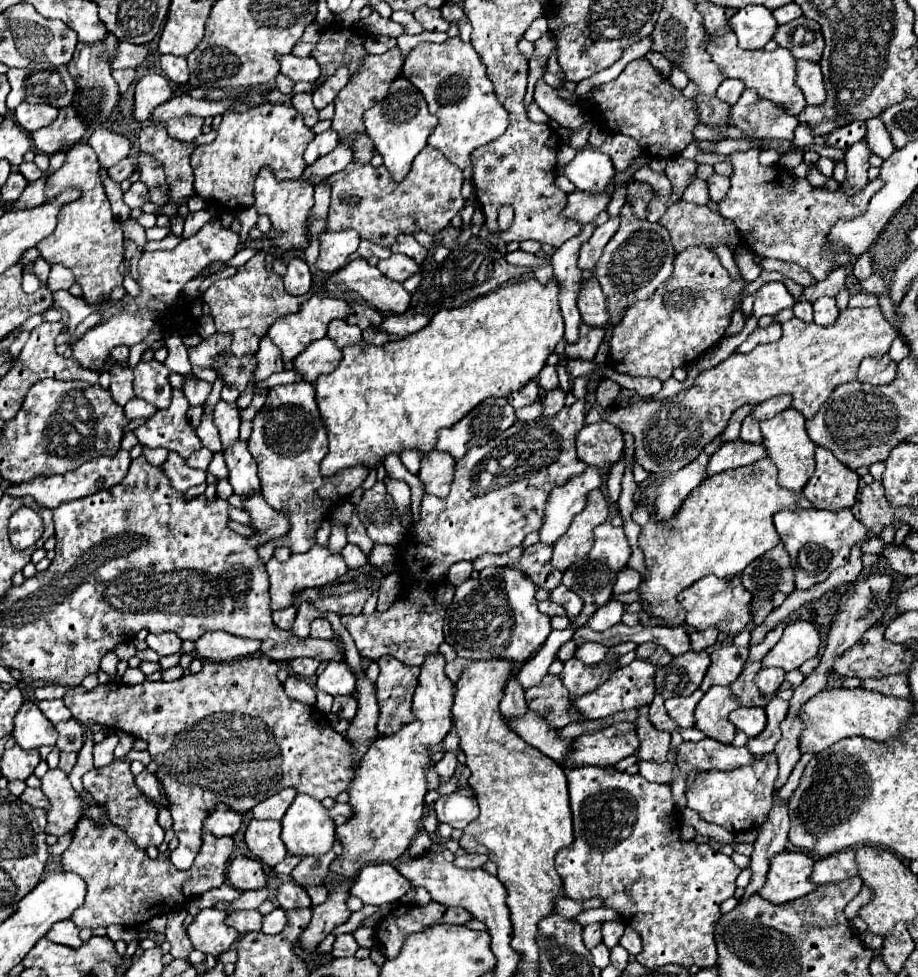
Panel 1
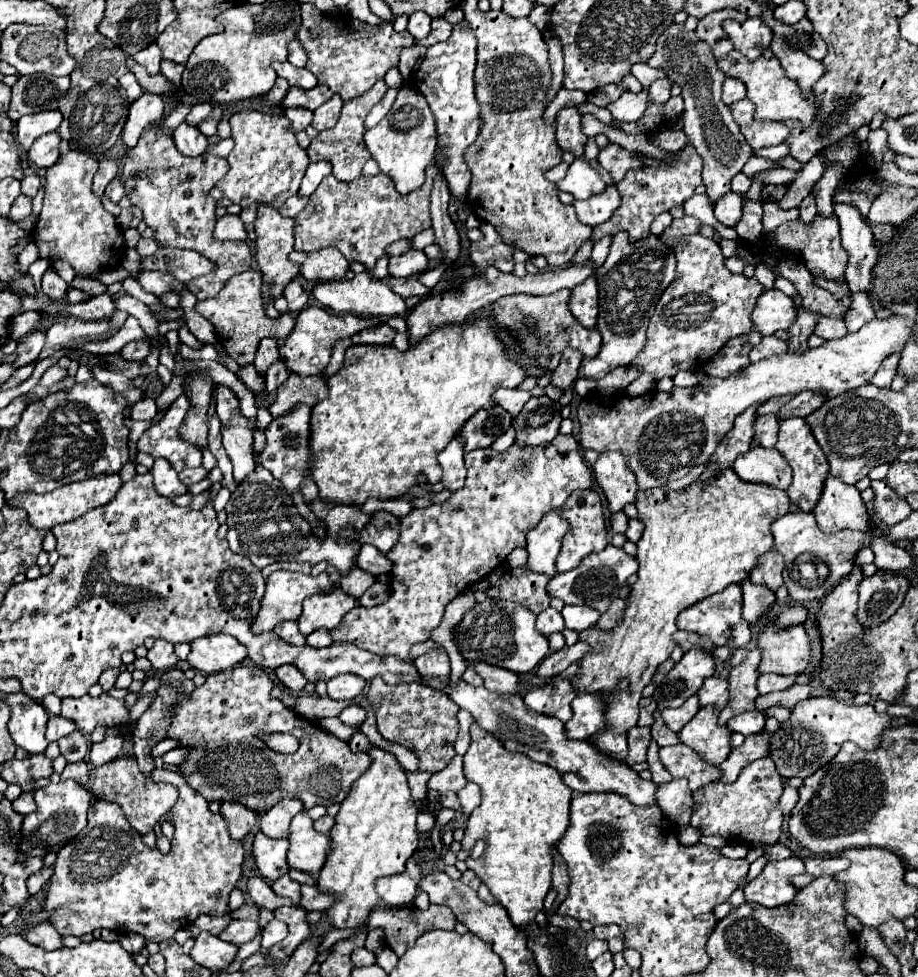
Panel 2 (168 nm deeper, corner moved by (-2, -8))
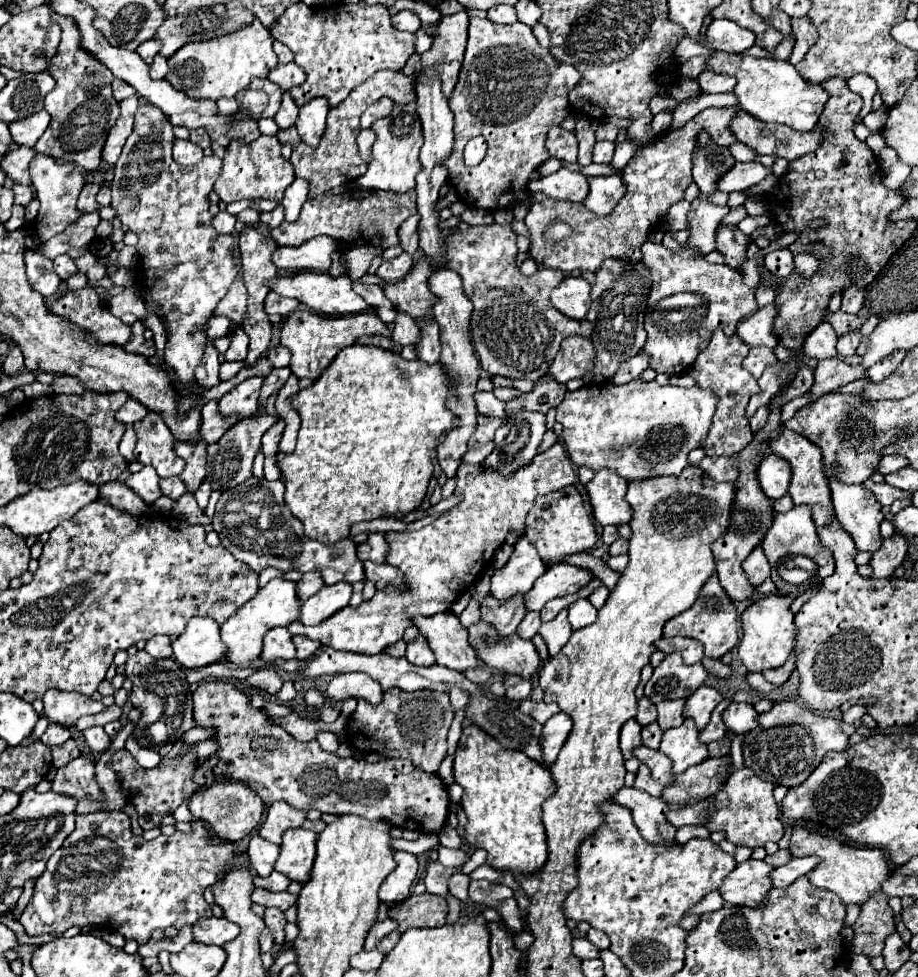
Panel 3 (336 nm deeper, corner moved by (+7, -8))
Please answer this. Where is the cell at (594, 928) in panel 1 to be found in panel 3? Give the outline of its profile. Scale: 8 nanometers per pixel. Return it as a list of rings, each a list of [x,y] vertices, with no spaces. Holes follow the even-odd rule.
[[[578,936],[578,938],[572,942],[572,948],[574,948],[574,954],[576,954],[580,960],[598,958],[598,952],[600,952],[592,942],[588,942],[588,940],[582,938],[582,936]]]

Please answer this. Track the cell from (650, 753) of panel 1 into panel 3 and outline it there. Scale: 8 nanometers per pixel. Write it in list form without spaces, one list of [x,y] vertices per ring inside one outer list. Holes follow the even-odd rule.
[[[640,764],[640,770],[636,772],[634,788],[644,790],[644,792],[648,792],[652,796],[660,796],[660,792],[662,792],[662,786],[658,782],[654,782],[654,778],[652,778],[652,774],[650,774],[650,770],[648,770],[646,764]]]

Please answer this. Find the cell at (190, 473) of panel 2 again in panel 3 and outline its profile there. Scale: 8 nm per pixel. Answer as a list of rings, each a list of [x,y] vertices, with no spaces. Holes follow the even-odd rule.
[[[162,478],[160,480],[160,490],[162,490],[162,496],[168,496],[172,500],[178,500],[184,492],[186,492],[186,486],[180,478]]]

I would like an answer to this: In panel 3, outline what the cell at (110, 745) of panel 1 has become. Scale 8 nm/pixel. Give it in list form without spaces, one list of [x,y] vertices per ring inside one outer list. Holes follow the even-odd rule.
[[[102,726],[86,728],[86,730],[82,730],[82,736],[84,736],[84,740],[86,740],[86,744],[88,744],[90,752],[92,752],[92,756],[100,756],[100,754],[104,754],[104,752],[108,750],[110,742],[112,742],[112,738],[104,732]]]

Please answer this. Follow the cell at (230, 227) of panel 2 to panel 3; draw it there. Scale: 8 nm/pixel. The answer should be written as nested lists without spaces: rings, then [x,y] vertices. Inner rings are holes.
[[[218,212],[212,220],[212,226],[216,228],[218,234],[232,234],[234,232],[234,224],[236,224],[236,216],[228,214],[228,212]]]

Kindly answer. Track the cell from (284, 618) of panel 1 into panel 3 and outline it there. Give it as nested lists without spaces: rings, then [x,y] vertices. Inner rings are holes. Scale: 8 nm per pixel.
[[[272,628],[264,636],[262,648],[262,662],[266,666],[274,666],[276,660],[292,660],[296,656],[296,648],[292,644],[292,634],[286,628]]]

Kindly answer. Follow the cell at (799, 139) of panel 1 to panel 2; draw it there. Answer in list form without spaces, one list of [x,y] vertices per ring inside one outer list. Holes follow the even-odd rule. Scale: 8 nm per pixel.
[[[781,144],[781,146],[775,146],[775,148],[763,148],[763,150],[757,150],[755,156],[763,156],[763,158],[769,158],[769,160],[781,160],[785,156],[789,156],[789,144]]]

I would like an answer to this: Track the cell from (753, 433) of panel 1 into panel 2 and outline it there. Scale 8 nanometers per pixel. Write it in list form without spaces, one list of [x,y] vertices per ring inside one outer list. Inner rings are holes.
[[[767,414],[767,416],[759,416],[755,420],[755,436],[753,440],[759,442],[759,446],[763,448],[773,448],[777,442],[777,430],[779,430],[779,420],[775,414]]]

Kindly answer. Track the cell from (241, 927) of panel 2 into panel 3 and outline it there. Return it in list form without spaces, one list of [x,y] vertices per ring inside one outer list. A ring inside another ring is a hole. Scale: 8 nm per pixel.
[[[200,918],[194,926],[194,942],[200,944],[216,944],[222,946],[224,942],[234,940],[240,934],[240,928],[232,922],[228,922],[226,918]]]

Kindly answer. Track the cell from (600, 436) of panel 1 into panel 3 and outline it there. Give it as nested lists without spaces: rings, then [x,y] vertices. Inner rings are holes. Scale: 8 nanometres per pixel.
[[[600,470],[588,482],[592,516],[600,526],[622,526],[632,520],[630,504],[624,500],[626,486],[628,482],[612,470]]]

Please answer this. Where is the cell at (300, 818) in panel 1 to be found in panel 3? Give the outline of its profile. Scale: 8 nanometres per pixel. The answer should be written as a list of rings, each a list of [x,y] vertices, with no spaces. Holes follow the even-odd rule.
[[[286,830],[282,850],[274,868],[294,882],[308,882],[316,856],[316,838],[318,834],[310,830]]]

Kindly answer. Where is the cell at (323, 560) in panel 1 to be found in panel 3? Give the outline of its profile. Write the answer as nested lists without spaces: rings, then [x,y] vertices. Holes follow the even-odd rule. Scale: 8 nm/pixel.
[[[274,578],[264,588],[258,590],[258,594],[248,600],[244,606],[238,608],[236,614],[232,614],[222,626],[220,626],[220,638],[226,644],[226,660],[236,666],[248,666],[252,660],[256,660],[262,652],[262,638],[268,630],[276,626],[288,626],[300,610],[300,600],[296,596],[296,584]]]

